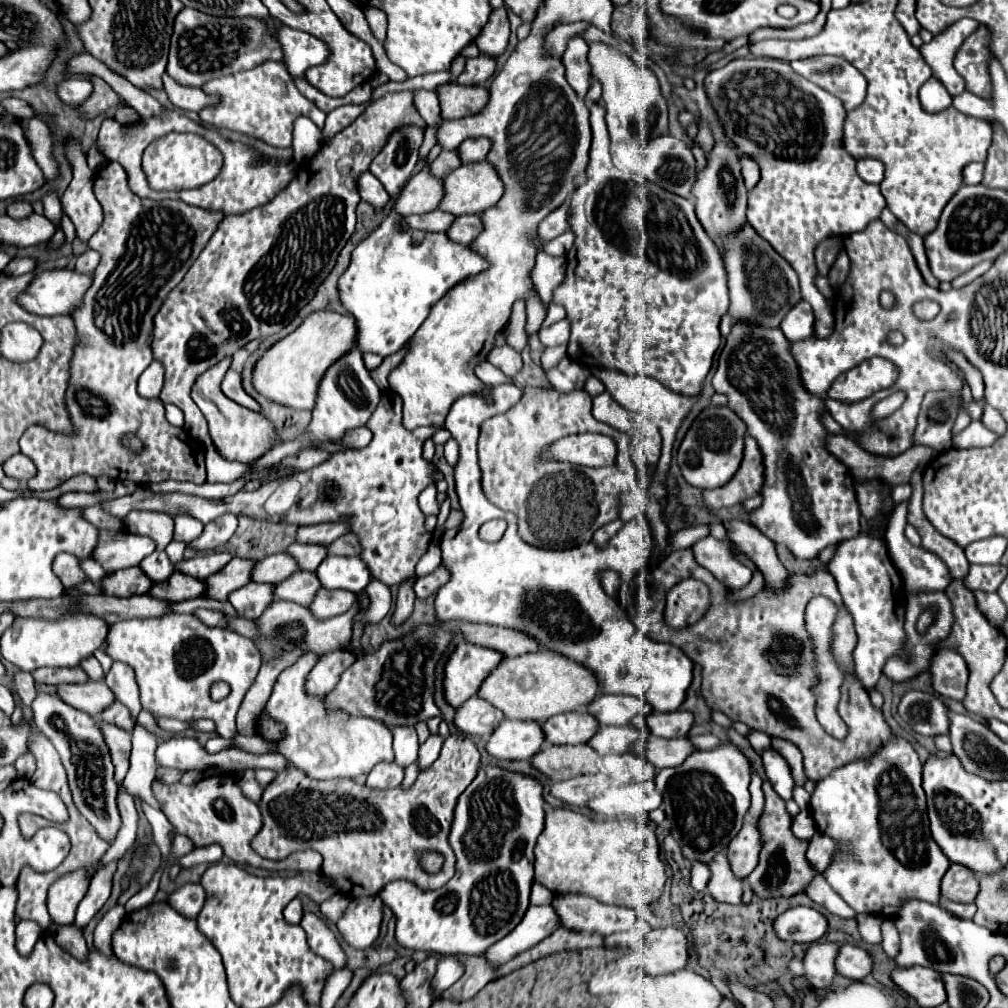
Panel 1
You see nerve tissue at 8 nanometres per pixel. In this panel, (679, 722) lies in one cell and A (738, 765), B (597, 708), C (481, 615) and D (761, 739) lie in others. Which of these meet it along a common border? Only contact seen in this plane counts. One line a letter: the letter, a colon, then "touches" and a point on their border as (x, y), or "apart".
A: apart
B: touches (638, 717)
C: touches (666, 711)
D: apart

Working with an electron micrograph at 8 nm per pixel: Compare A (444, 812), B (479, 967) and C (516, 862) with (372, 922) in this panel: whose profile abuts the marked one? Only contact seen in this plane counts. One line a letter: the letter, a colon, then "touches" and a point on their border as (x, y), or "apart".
A: touches (367, 895)
B: apart
C: touches (381, 899)

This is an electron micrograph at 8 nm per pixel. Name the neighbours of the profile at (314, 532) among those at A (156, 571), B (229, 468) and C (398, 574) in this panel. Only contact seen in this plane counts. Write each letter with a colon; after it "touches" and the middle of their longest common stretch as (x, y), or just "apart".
A: apart
B: apart
C: touches (327, 522)

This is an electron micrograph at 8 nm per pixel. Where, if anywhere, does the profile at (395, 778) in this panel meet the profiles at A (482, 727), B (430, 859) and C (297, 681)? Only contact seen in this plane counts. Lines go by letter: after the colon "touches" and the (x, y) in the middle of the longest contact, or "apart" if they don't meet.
A: apart
B: apart
C: touches (377, 764)

